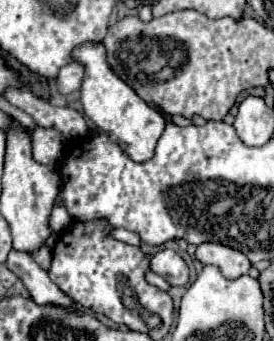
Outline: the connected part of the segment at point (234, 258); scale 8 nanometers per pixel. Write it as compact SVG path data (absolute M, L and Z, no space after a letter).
M203 243L197 247L197 261L201 261L203 265L215 265L221 269L221 273L227 279L237 279L241 275L247 275L247 271L251 269L249 259L237 251L237 249L229 249L221 243Z

